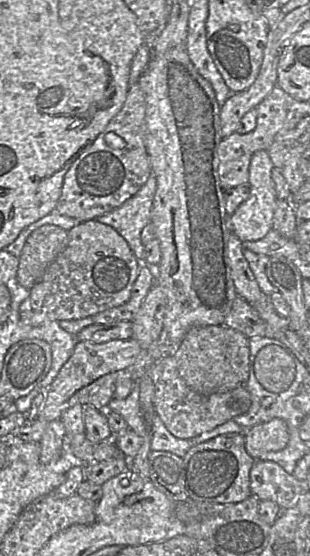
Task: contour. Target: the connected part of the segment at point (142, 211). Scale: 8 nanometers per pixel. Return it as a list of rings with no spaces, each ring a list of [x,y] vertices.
[[[150,175],[140,190],[120,207],[95,220],[114,228],[128,243],[136,259],[145,262],[142,229],[151,222],[151,208],[156,192],[156,178]]]

